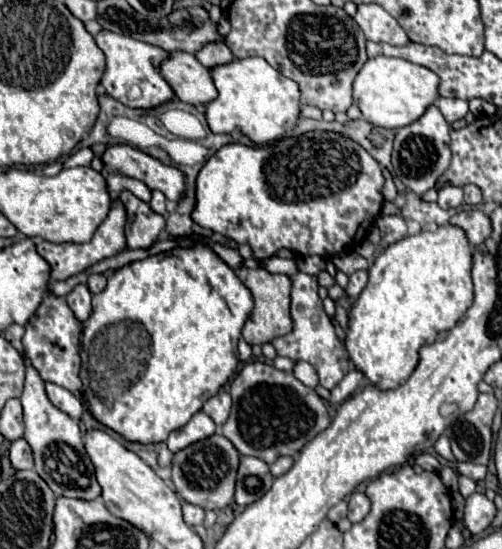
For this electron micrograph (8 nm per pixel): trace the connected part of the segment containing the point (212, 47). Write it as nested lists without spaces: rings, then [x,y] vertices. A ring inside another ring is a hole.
[[[218,40],[218,42],[208,42],[208,44],[202,46],[194,56],[196,56],[196,58],[200,60],[200,64],[206,66],[206,68],[214,68],[214,66],[218,66],[218,64],[226,64],[226,62],[230,62],[230,60],[234,58],[234,54],[228,50],[228,46],[226,46],[222,40]]]

